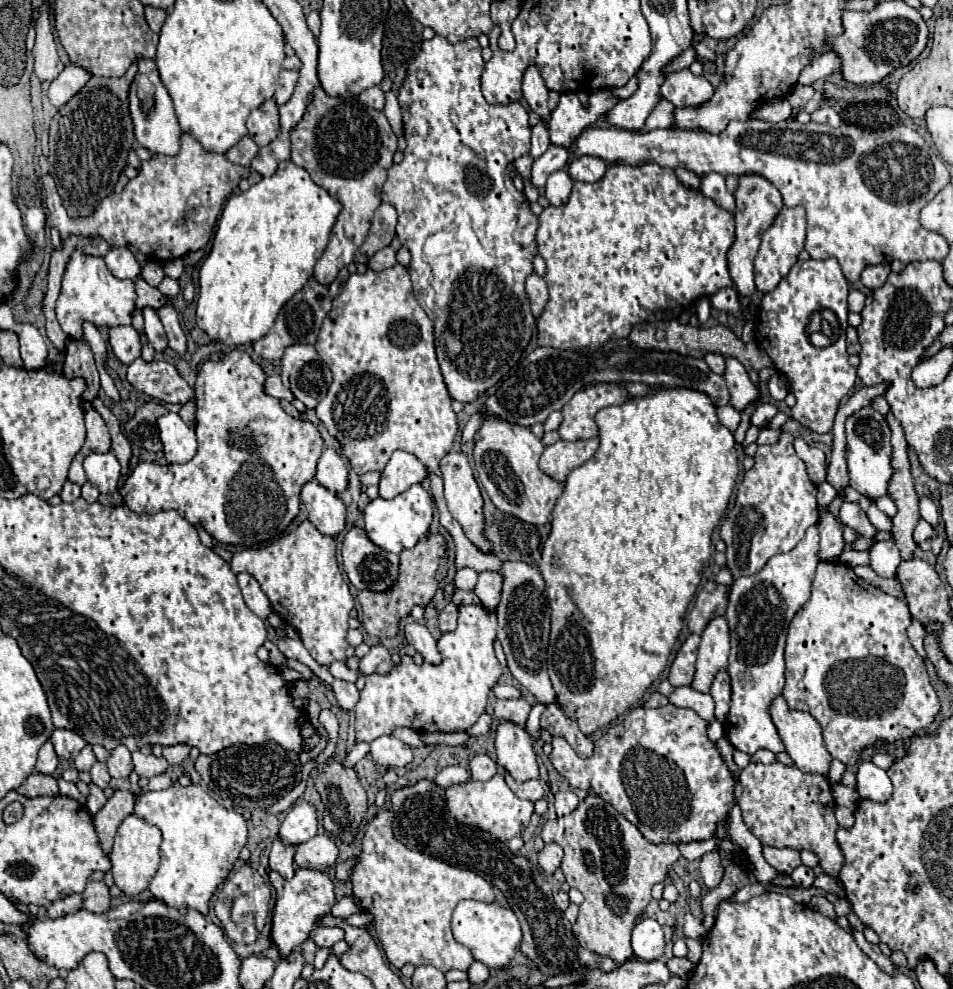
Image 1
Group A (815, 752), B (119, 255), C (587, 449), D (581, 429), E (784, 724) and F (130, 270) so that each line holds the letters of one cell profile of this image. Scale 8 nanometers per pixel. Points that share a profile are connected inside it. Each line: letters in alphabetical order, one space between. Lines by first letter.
A E
B F
C
D

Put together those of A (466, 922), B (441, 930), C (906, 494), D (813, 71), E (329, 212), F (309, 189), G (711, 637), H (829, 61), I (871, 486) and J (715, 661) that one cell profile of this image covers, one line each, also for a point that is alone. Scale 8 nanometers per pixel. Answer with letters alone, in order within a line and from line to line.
A
B
C
D H
E F
G J
I

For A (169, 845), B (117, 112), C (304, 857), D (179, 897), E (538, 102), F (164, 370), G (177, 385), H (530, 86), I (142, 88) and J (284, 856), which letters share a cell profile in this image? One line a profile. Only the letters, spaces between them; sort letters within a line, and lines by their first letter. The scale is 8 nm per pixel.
A D
B
C
E H
F G
I
J

